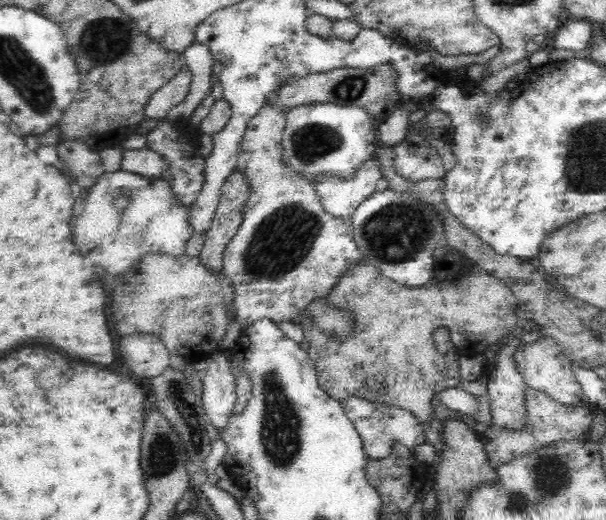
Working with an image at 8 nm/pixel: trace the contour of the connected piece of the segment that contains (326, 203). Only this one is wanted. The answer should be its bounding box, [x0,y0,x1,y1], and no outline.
[312,152,383,219]

